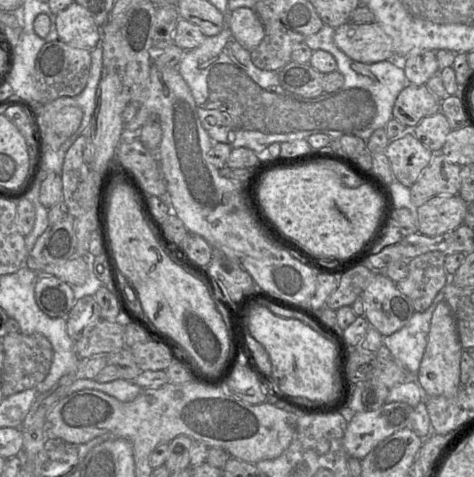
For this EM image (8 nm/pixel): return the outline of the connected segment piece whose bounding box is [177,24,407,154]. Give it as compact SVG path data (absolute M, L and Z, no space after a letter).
M324 24L317 33L304 41L312 51L324 50L332 54L337 62L337 71L344 77L340 89L331 93L324 92L316 98L304 98L285 90L280 85L277 71L256 67L251 60L251 51L235 40L228 27L224 27L215 36L206 37L197 48L185 51L177 69L190 88L201 124L212 141L226 143L232 148L245 147L258 154L274 142L307 139L317 133L326 134L330 138L356 136L367 141L375 130L384 128L393 118L393 106L399 93L407 85L404 69L391 61L362 63L351 59L334 43L334 33L335 28Z

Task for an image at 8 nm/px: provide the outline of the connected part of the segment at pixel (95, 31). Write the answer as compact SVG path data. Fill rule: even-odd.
M76 2L56 14L55 25L58 40L71 47L91 51L100 45L101 28L90 12Z

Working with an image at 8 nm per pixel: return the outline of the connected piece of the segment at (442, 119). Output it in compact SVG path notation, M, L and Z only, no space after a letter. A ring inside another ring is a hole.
M439 111L423 118L413 129L414 136L432 152L441 152L451 131L445 115Z

